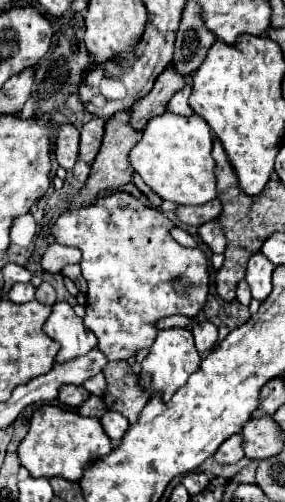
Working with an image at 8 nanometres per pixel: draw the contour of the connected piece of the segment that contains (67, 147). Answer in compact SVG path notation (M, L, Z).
M61 124L55 138L55 158L59 166L71 172L79 156L79 130L73 124Z

